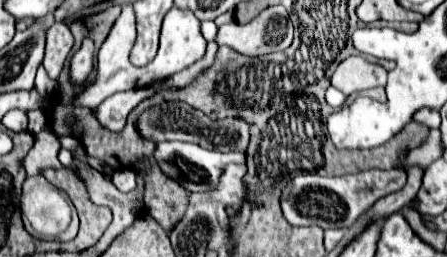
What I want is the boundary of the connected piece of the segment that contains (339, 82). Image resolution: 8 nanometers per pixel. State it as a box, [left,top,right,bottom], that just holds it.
[331,57,387,95]

